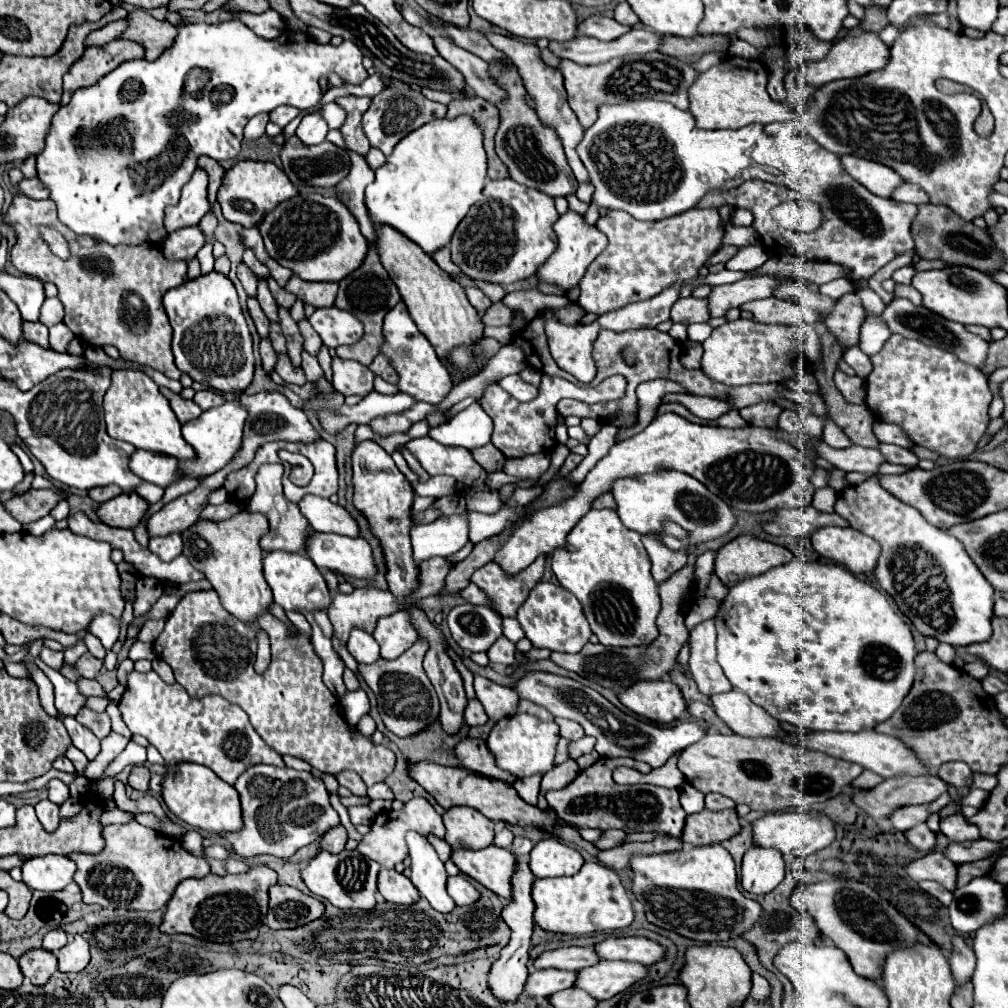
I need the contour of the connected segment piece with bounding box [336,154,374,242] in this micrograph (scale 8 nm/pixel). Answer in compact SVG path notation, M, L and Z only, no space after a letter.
M354 154L354 166L352 166L350 174L336 186L338 192L342 192L336 198L354 214L354 218L358 220L360 230L368 238L368 242L374 240L374 230L372 230L372 220L370 220L366 204L364 204L364 190L372 180L374 180L374 172L368 168L366 160L360 154Z

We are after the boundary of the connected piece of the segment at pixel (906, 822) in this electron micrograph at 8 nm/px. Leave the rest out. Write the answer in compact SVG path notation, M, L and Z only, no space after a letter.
M944 792L942 796L938 796L934 802L930 804L916 804L916 806L902 806L892 810L892 814L888 816L888 822L892 824L892 828L904 832L920 822L924 822L928 818L928 814L942 810L946 804L950 802L950 794Z

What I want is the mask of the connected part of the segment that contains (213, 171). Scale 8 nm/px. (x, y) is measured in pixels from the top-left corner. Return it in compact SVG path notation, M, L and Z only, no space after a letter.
M200 156L198 166L204 168L204 170L208 172L208 176L210 176L210 184L208 184L208 200L210 200L210 204L214 204L214 202L216 202L216 194L218 194L218 190L220 190L220 186L222 186L222 180L224 180L226 170L220 166L220 162L212 160L210 156Z

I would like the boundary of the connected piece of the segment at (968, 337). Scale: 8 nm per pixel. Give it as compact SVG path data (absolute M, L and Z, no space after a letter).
M894 298L890 304L886 304L886 308L880 312L880 314L872 314L872 312L866 312L866 318L880 318L888 330L892 334L900 334L904 338L916 338L924 344L932 344L932 346L938 346L938 348L944 348L952 354L956 354L962 362L978 368L984 372L984 366L986 366L986 356L988 356L988 342L972 332L968 332L962 324L958 322L952 322L952 320L946 320L942 316L938 316L936 312L930 312L926 306L914 306L910 300L906 298Z

